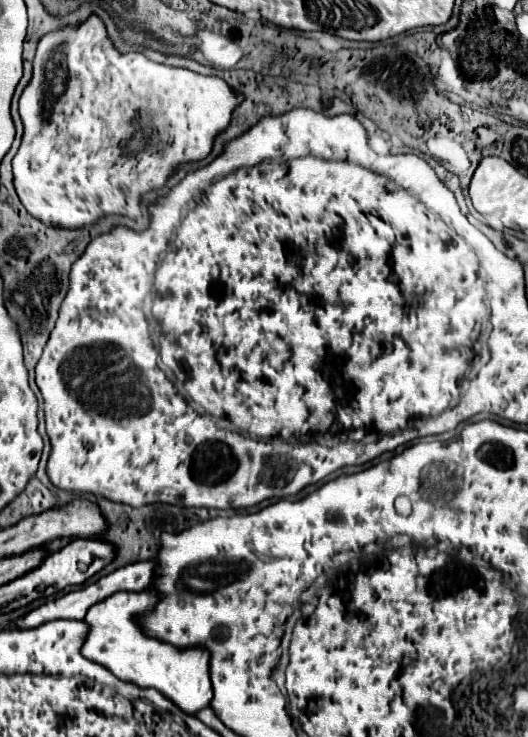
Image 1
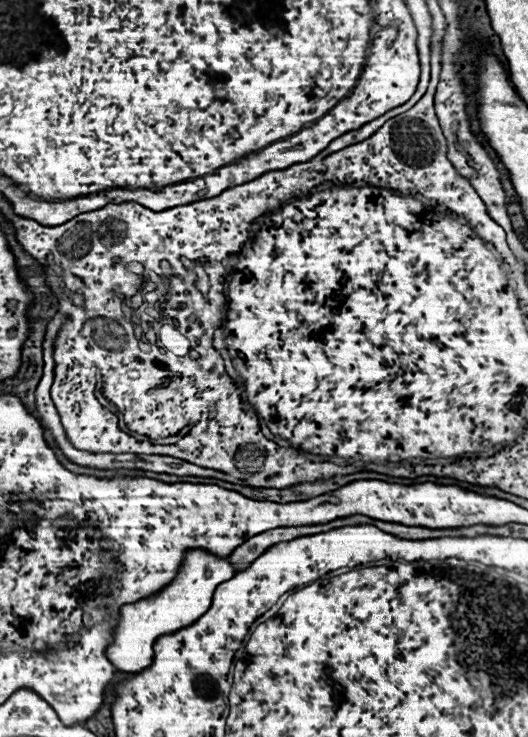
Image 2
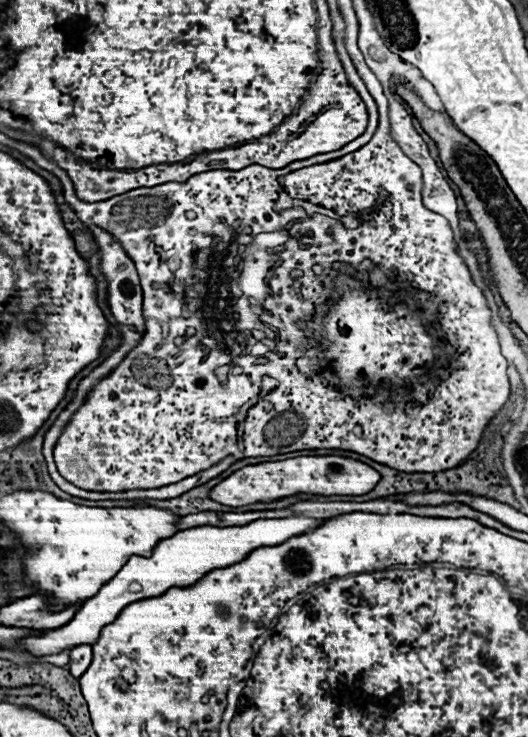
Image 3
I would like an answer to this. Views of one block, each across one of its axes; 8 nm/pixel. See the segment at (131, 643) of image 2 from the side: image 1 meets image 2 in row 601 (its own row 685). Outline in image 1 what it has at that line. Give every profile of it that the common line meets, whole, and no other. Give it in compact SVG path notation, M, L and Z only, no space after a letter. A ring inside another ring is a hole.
M144 590L144 592L118 592L98 602L96 606L90 606L84 618L90 626L90 634L86 636L82 654L88 660L106 666L120 680L136 682L142 688L156 688L184 712L196 714L198 710L210 706L212 700L212 684L208 670L210 652L204 646L176 648L168 642L146 636L136 616L144 616L142 612L154 610L158 602L160 594L156 590Z

